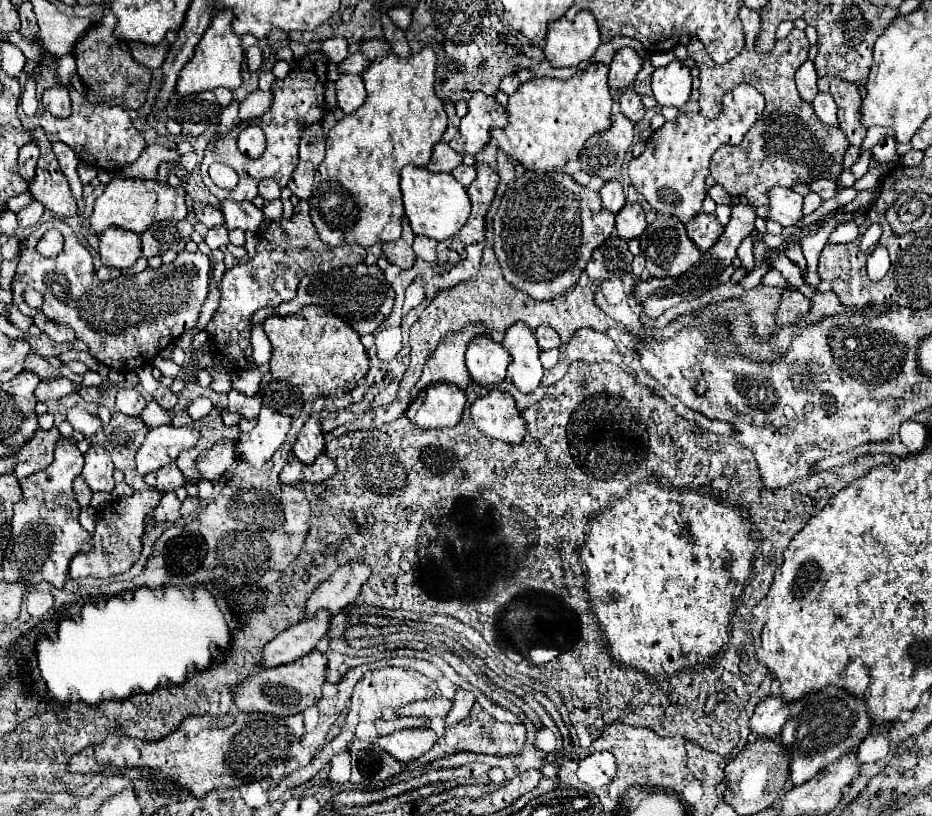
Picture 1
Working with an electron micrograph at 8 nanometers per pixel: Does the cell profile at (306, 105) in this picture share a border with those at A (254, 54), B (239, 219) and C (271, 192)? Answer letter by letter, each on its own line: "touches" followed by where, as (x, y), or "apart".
A: apart
B: touches (236, 200)
C: touches (268, 178)

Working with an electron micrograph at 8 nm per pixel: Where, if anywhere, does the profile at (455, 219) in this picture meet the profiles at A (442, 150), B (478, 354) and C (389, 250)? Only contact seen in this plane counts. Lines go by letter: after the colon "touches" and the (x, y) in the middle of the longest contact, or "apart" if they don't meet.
A: touches (436, 171)
B: apart
C: touches (409, 224)

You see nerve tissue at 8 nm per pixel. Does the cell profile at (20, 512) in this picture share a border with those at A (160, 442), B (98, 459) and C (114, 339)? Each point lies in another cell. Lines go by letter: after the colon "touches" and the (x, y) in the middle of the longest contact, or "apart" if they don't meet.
A: apart
B: touches (83, 464)
C: apart

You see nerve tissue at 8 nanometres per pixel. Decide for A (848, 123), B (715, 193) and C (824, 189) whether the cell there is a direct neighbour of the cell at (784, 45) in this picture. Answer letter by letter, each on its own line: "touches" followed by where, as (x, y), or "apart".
A: touches (843, 133)
B: touches (725, 190)
C: touches (821, 178)

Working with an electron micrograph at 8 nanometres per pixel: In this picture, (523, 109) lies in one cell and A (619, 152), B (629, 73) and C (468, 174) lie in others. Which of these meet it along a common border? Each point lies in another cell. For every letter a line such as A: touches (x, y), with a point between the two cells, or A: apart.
A: touches (595, 133)
B: touches (608, 77)
C: apart

